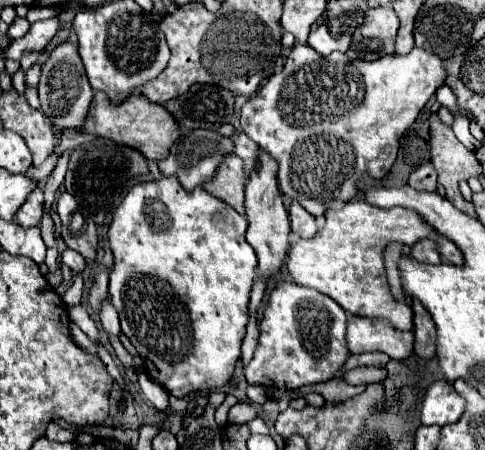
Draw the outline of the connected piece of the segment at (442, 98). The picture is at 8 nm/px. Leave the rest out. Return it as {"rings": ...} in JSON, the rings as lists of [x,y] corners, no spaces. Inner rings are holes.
{"rings":[[[447,85],[437,87],[435,97],[437,97],[437,101],[439,101],[443,107],[447,107],[447,109],[451,109],[451,111],[455,111],[455,109],[457,109],[457,99],[455,99],[453,91],[451,91]]]}

